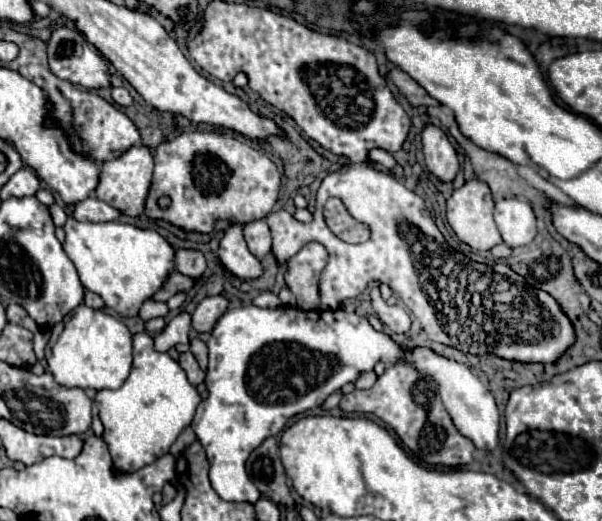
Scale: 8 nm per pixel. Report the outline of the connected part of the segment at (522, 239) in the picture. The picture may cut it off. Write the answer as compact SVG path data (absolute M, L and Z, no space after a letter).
M505 198L495 204L495 224L507 246L525 246L537 234L535 214L527 200Z

